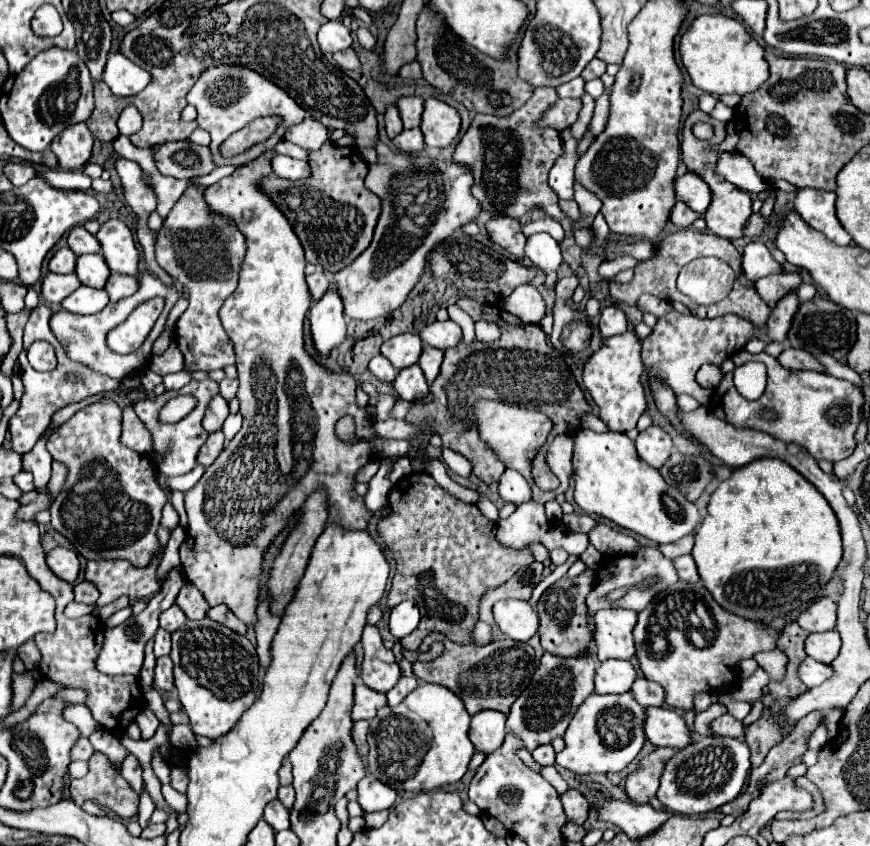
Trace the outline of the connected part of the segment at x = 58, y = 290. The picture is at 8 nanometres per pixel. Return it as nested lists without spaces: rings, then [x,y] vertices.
[[[48,272],[44,276],[42,282],[42,296],[46,298],[46,302],[50,304],[60,304],[66,296],[70,296],[74,290],[78,290],[82,286],[82,282],[78,280],[76,274],[66,274],[66,276],[58,276]]]

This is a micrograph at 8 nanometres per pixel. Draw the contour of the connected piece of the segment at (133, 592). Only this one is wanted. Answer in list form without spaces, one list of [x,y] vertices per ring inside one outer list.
[[[160,528],[160,530],[158,530],[158,538],[160,538],[162,548],[160,548],[158,556],[150,562],[150,566],[146,566],[144,570],[142,570],[142,568],[134,568],[132,564],[126,564],[126,560],[90,560],[90,562],[86,564],[84,578],[86,578],[86,580],[90,580],[90,582],[94,582],[94,584],[96,584],[96,588],[98,588],[98,592],[100,592],[100,598],[98,598],[96,606],[110,604],[110,602],[114,602],[118,596],[128,596],[128,598],[130,598],[130,602],[134,604],[134,602],[144,600],[144,598],[150,598],[154,592],[158,592],[160,584],[156,582],[156,564],[158,564],[160,554],[162,554],[162,550],[164,550],[164,546],[166,546],[168,538],[170,538],[168,530]]]

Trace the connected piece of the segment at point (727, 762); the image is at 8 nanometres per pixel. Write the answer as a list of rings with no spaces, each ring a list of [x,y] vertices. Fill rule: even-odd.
[[[720,736],[700,738],[694,744],[690,744],[690,748],[676,752],[670,764],[666,764],[660,780],[660,802],[668,810],[684,816],[716,810],[738,798],[748,772],[750,772],[750,750],[744,740]]]

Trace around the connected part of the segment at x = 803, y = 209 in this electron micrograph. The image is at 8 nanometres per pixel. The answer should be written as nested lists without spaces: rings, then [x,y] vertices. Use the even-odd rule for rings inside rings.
[[[800,188],[794,198],[794,212],[810,224],[810,228],[820,230],[828,240],[838,246],[848,246],[852,236],[842,228],[834,210],[836,192],[816,190],[816,188]]]

